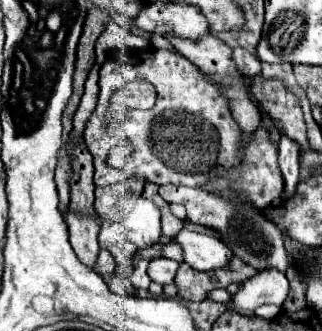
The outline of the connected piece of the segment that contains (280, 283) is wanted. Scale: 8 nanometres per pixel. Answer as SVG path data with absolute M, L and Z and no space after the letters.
M266 268L256 272L252 278L244 280L236 294L232 294L228 310L240 312L254 312L262 304L280 304L288 296L288 280L284 272L276 268Z

